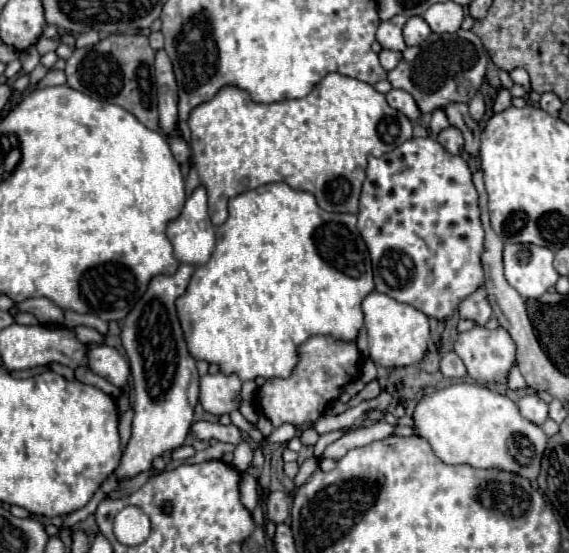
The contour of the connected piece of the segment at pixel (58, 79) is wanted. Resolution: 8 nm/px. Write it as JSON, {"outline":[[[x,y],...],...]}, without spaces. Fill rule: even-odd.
{"outline":[[[49,71],[45,75],[45,79],[39,83],[39,87],[47,87],[47,85],[63,85],[65,83],[65,73],[63,71]]]}

